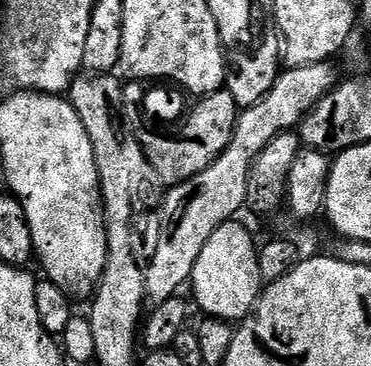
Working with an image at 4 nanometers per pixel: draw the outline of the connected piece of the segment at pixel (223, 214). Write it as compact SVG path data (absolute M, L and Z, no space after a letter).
M327 62L281 70L270 93L266 93L266 97L262 97L254 105L243 108L237 114L232 140L230 145L226 145L223 153L202 173L190 177L185 183L177 183L167 188L158 208L160 236L157 237L156 248L152 251L152 264L147 264L144 272L145 296L149 304L157 305L175 296L180 291L179 287L183 283L185 286L191 280L194 261L198 261L198 253L202 253L202 245L210 241L210 233L214 233L214 229L218 229L223 223L233 222L239 216L236 214L240 210L242 212L245 210L248 201L248 170L254 165L258 153L262 153L262 149L266 149L266 145L274 141L274 137L278 137L280 132L299 128L300 122L308 116L310 109L337 85L338 76L336 77L332 72L332 66L331 62Z

